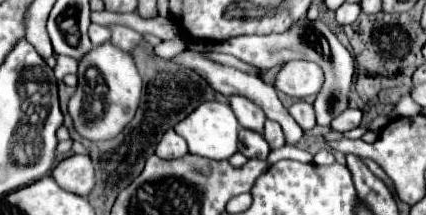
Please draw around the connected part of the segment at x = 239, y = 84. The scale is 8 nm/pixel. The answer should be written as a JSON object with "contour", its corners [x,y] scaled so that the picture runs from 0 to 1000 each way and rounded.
{"contour":[[[448,228],[430,237],[425,256],[415,256],[415,265],[411,265],[411,293],[430,302],[430,312],[439,312],[439,321],[472,330],[472,340],[481,349],[481,367],[491,377],[491,395],[500,395],[500,414],[505,414],[505,423],[514,423],[514,433],[523,433],[528,451],[566,442],[566,451],[589,460],[599,488],[608,488],[608,498],[622,516],[622,535],[627,535],[631,553],[650,563],[650,572],[664,591],[664,619],[669,619],[674,665],[697,665],[697,656],[711,637],[707,591],[702,591],[702,581],[697,581],[697,563],[678,535],[678,516],[664,498],[664,479],[660,479],[660,470],[655,470],[655,451],[650,451],[650,423],[646,423],[636,395],[622,395],[603,349],[585,349],[585,340],[570,340],[570,330],[561,330],[561,321],[552,321],[552,312],[533,312],[533,302],[500,293],[500,284],[481,274],[472,247],[448,237]]]}

